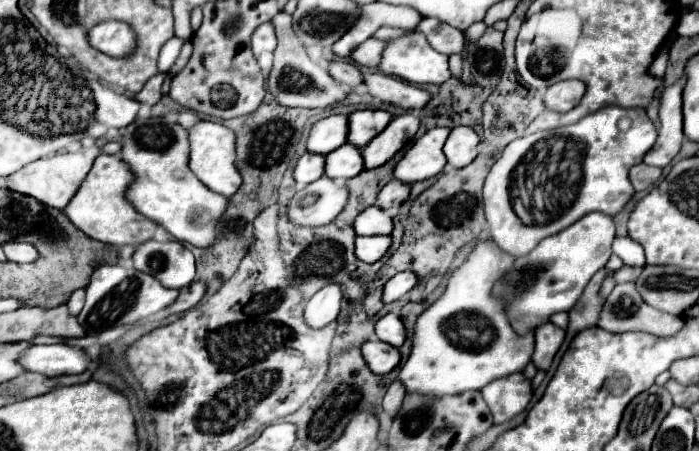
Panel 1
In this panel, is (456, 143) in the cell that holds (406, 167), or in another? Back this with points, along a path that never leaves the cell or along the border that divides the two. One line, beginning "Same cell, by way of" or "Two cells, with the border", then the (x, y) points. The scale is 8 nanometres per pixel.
Two cells, with the border (447, 168), (447, 159), (445, 153), (443, 152), (443, 148), (445, 142), (447, 141), (447, 138), (449, 137), (449, 134), (451, 133), (451, 129)

